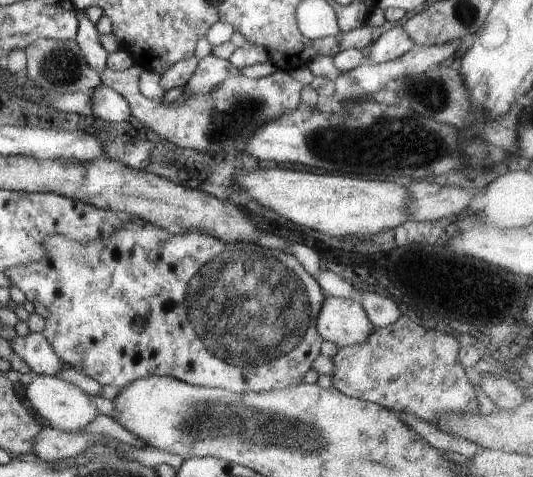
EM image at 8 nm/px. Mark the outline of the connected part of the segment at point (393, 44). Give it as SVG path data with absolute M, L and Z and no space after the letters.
M400 26L393 27L370 42L364 50L365 61L376 64L388 62L398 58L413 46L412 38L406 36L406 32Z

